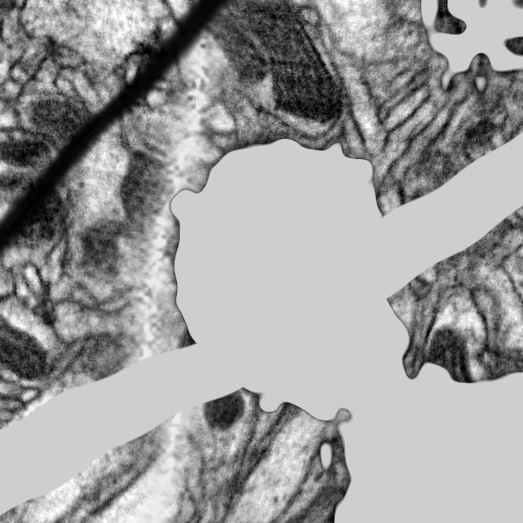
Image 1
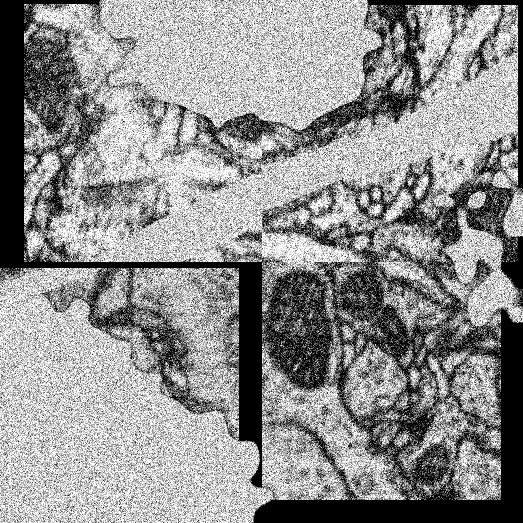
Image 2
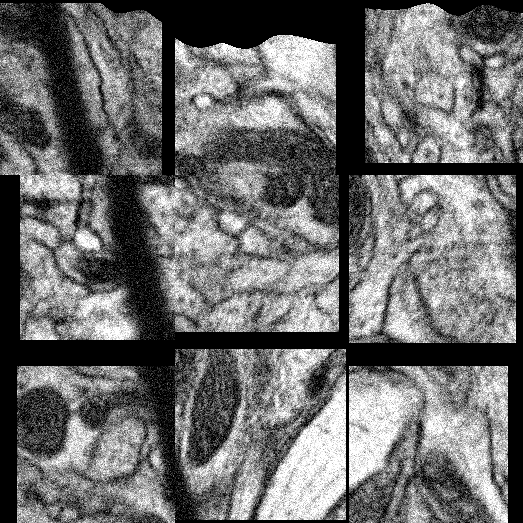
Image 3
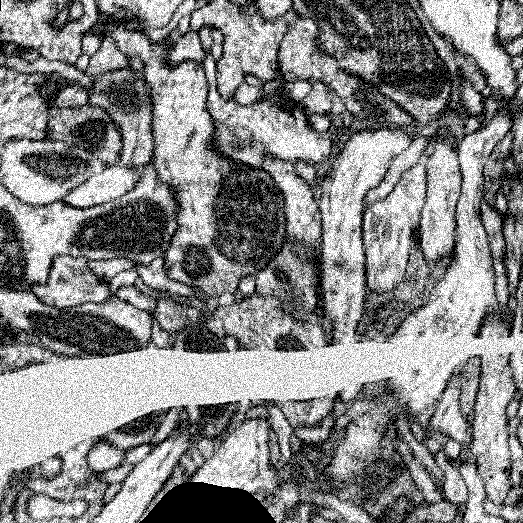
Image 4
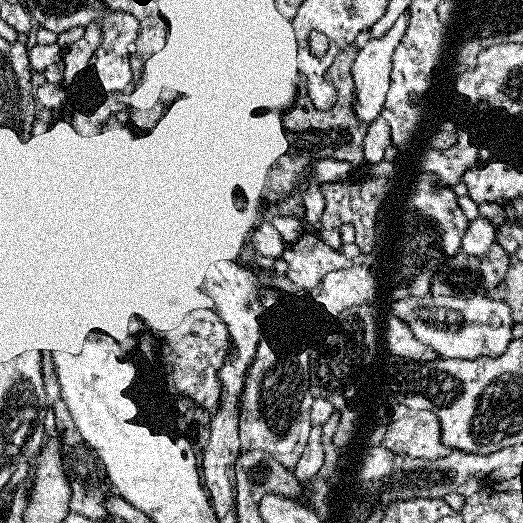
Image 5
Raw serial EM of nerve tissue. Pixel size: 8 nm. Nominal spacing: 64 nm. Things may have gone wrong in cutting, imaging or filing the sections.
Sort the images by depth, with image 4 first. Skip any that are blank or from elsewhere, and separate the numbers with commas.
4, 1, 5, 3, 2

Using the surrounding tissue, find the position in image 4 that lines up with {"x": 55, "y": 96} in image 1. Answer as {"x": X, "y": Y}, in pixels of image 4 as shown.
{"x": 118, "y": 63}

